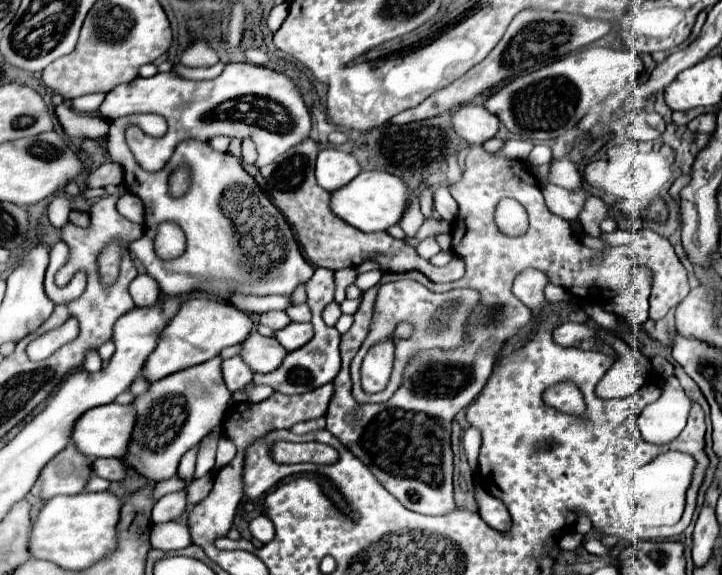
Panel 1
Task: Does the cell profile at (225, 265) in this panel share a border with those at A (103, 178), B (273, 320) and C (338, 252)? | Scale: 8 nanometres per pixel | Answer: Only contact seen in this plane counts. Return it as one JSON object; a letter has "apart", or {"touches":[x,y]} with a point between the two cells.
{"A":{"touches":[121,167]},"B":"apart","C":{"touches":[290,227]}}

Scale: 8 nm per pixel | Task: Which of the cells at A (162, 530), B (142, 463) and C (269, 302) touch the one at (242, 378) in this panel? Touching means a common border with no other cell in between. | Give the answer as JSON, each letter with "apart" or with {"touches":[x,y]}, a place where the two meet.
{"A":"apart","B":{"touches":[223,379]},"C":"apart"}

